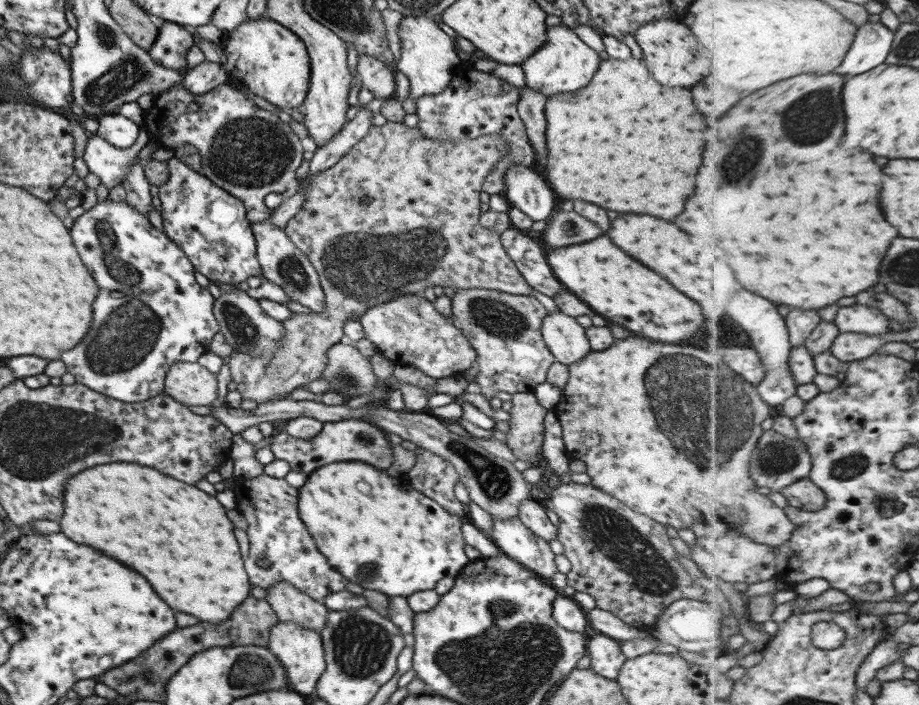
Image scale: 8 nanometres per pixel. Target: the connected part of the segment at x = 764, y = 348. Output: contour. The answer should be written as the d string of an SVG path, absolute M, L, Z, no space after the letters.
M747 290L737 294L737 298L732 298L723 310L728 316L729 324L739 324L748 333L752 341L751 346L757 349L766 366L765 378L756 387L762 399L771 406L783 406L786 400L797 395L799 387L789 364L794 346L790 341L790 330L786 318L777 312L777 304Z

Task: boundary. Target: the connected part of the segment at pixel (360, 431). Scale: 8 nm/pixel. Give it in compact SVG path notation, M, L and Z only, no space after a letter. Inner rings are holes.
M361 419L324 422L321 430L313 438L307 440L280 432L272 436L268 447L275 459L284 460L289 465L289 470L305 475L324 464L343 462L343 460L359 460L359 462L365 462L379 470L385 470L393 462L392 445L388 441L386 433L379 427Z

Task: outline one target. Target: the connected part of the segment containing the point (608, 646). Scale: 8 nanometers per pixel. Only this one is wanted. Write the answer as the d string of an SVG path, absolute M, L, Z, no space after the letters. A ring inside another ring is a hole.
M591 634L586 641L585 655L589 656L589 666L605 678L616 680L625 658L620 651L620 643L605 635Z

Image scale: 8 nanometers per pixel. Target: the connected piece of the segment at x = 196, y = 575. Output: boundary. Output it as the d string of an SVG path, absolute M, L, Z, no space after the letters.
M101 464L101 466L93 466L81 472L76 472L73 476L69 476L65 480L62 494L62 517L59 520L59 532L65 538L71 538L77 544L85 544L91 546L95 550L99 550L103 556L109 556L129 568L133 568L137 574L141 574L151 588L157 592L157 596L169 604L169 608L177 610L177 612L185 612L191 614L199 620L207 620L211 623L220 623L232 614L232 610L237 608L245 598L250 596L251 586L246 575L243 564L241 564L241 556L237 550L237 542L233 536L233 527L231 522L225 516L226 509L215 499L214 496L206 494L197 489L195 485L185 484L181 481L177 482L174 478L163 476L161 472L153 470L151 467L145 468L140 464Z

